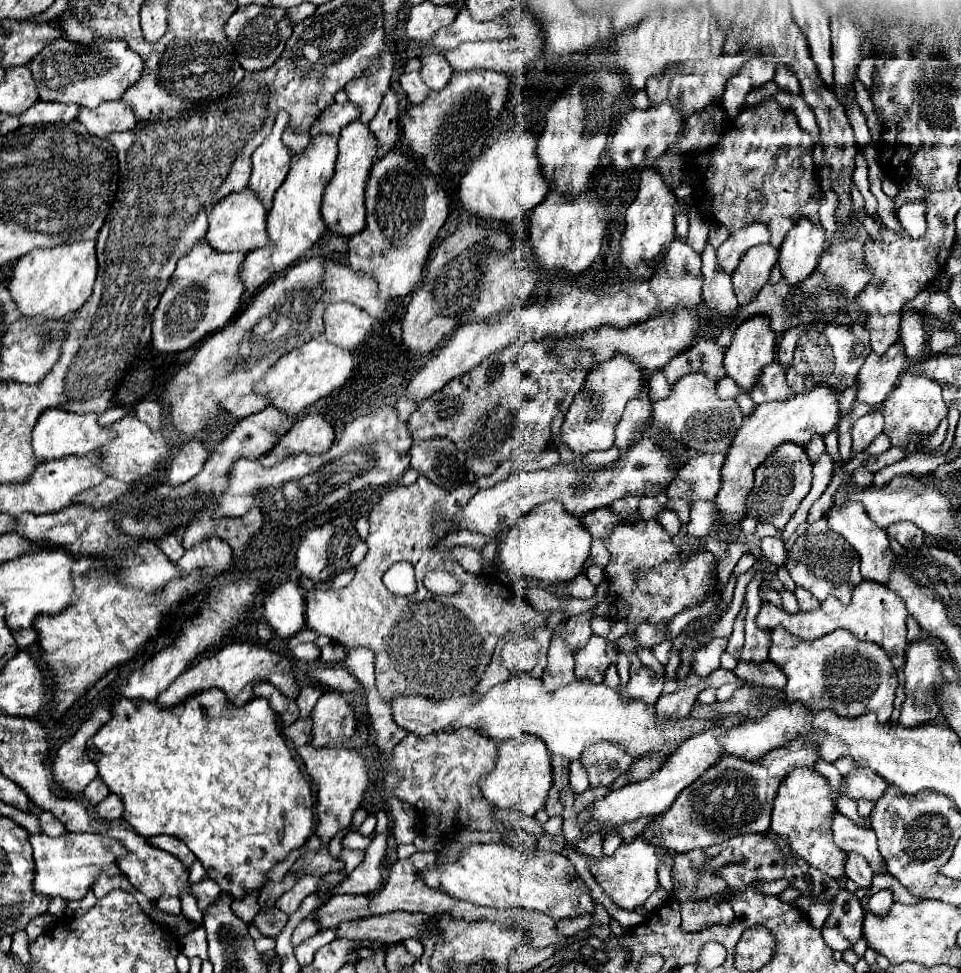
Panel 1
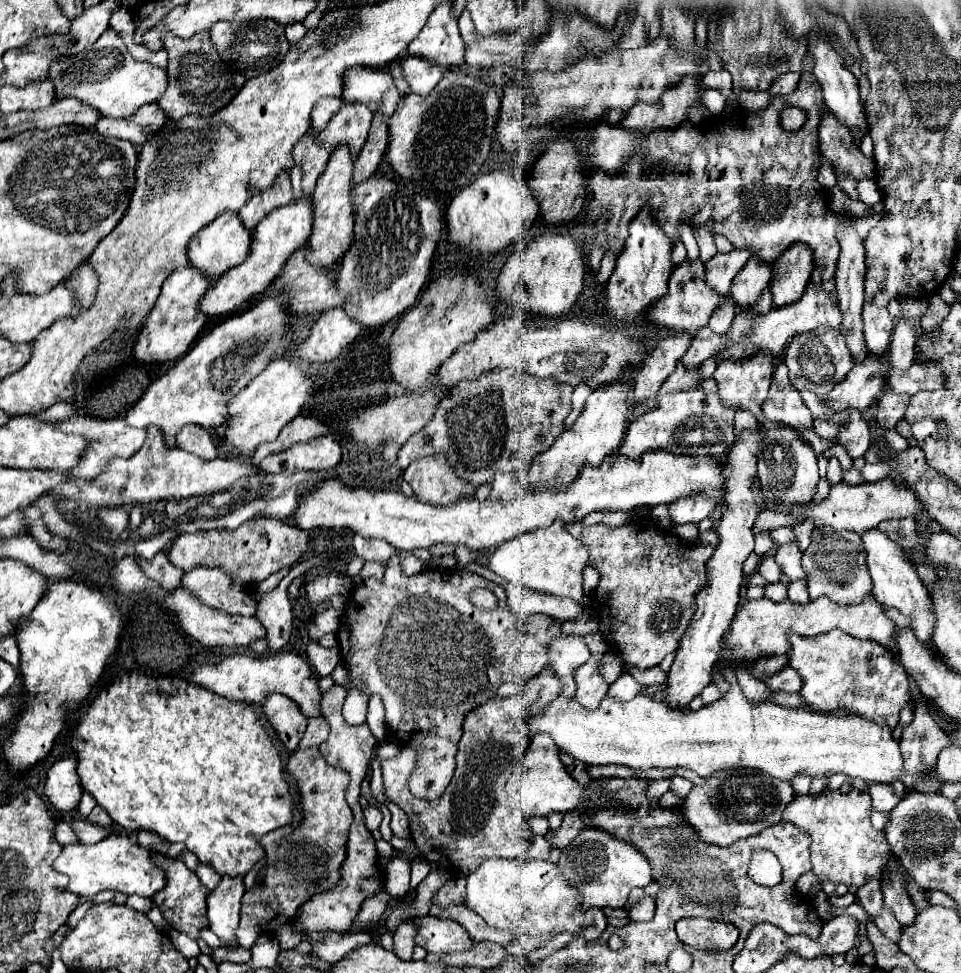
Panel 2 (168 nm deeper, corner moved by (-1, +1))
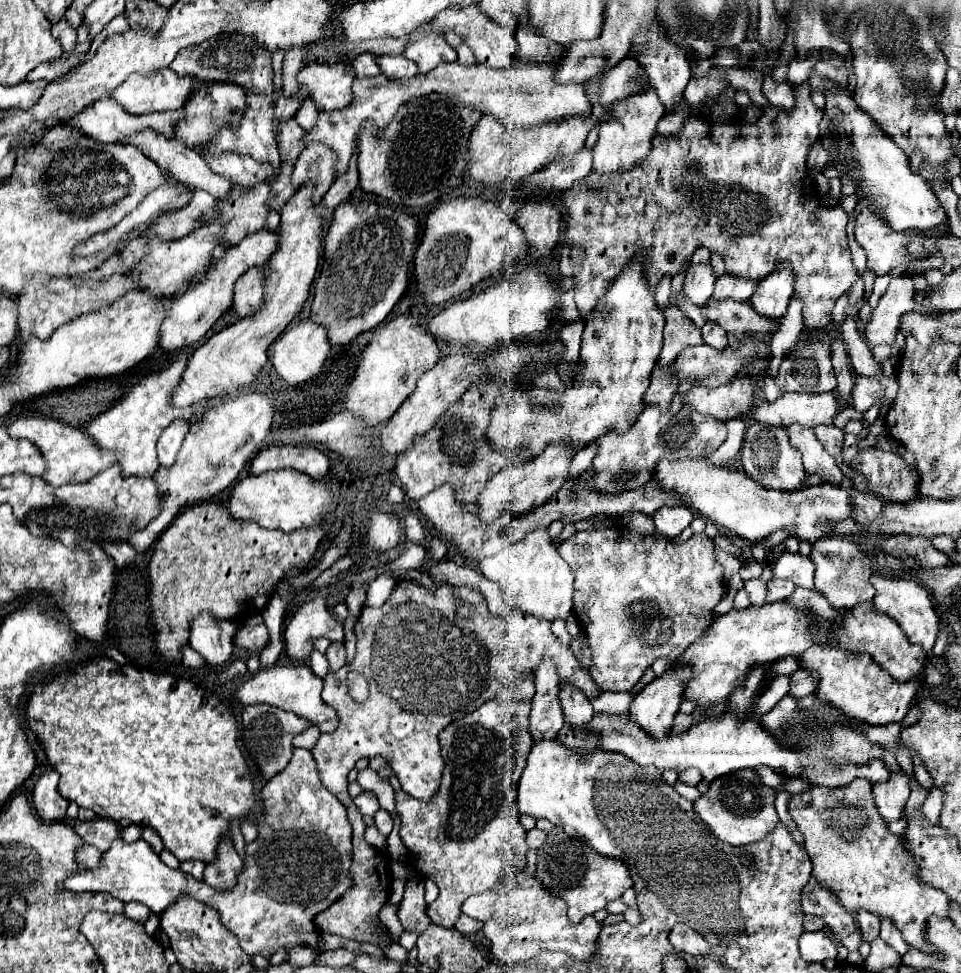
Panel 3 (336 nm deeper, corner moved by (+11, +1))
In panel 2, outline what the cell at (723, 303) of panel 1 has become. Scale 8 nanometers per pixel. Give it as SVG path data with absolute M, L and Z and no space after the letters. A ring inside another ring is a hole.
M728 298L712 316L710 316L710 330L712 332L718 332L718 334L722 334L722 332L726 332L726 328L730 328L730 324L732 324L732 320L734 320L734 308L736 308L736 304Z

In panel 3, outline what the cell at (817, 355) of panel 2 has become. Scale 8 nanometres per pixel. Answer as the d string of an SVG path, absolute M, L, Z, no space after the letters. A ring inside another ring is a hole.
M800 340L790 356L780 364L776 386L784 392L830 392L836 388L836 376L830 362L830 346L824 340Z

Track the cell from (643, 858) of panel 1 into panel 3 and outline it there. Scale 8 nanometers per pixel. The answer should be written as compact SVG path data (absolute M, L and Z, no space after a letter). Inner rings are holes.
M562 830L538 848L536 876L554 896L566 900L570 922L580 922L586 914L606 908L608 902L620 898L622 892L632 886L630 872L620 860L598 854L586 842L566 836Z

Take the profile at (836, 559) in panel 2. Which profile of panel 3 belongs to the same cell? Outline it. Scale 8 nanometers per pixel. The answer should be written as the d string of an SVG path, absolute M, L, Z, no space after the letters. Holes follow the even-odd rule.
M840 536L822 538L822 540L812 544L810 560L816 566L814 590L824 594L824 598L834 608L854 608L856 604L864 604L864 602L870 602L874 598L874 588L868 580L872 574L872 568L874 568L872 560L852 540L846 540Z

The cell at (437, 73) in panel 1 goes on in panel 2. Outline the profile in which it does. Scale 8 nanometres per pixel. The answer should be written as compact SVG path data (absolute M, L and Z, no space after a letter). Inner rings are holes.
M412 54L404 56L400 60L400 66L402 66L402 76L408 82L410 90L414 94L420 94L420 96L430 94L430 90L444 76L444 68L442 66L426 60L426 58L420 58L420 56L412 56Z

